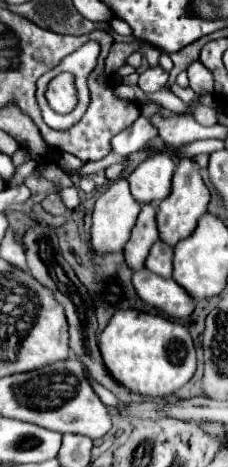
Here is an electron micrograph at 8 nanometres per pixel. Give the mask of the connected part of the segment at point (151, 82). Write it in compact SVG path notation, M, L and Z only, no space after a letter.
M154 66L154 68L148 68L144 74L140 74L140 80L138 80L138 86L146 92L146 94L152 94L152 92L158 92L166 86L166 80L168 80L168 72L162 70L160 66Z

